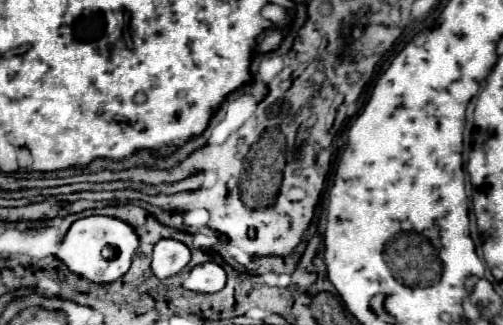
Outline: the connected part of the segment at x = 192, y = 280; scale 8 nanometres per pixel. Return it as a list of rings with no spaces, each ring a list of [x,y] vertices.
[[[207,261],[189,271],[187,279],[183,281],[183,289],[195,293],[217,293],[225,287],[225,279],[227,277],[223,267],[213,261]]]

